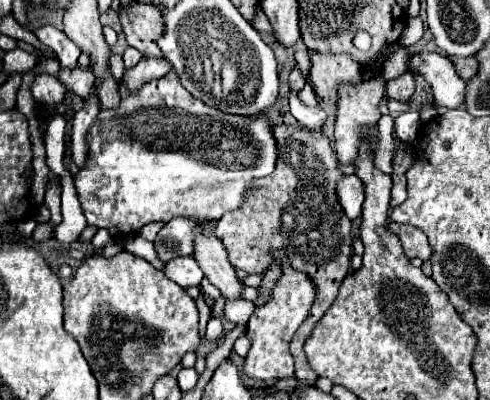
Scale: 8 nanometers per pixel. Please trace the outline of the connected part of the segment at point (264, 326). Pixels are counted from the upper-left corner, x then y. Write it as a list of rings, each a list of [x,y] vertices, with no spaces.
[[[275,252],[275,258],[281,258],[281,262],[283,262],[281,264],[283,276],[277,280],[277,284],[273,288],[273,298],[267,304],[257,306],[247,324],[249,334],[253,338],[253,346],[251,346],[249,354],[245,356],[243,374],[247,378],[259,380],[259,382],[273,382],[273,380],[283,380],[283,378],[293,376],[295,368],[293,368],[293,358],[289,352],[289,342],[291,342],[295,330],[307,318],[309,308],[315,300],[315,288],[313,288],[311,280],[303,272],[289,268],[289,262],[283,252]]]

